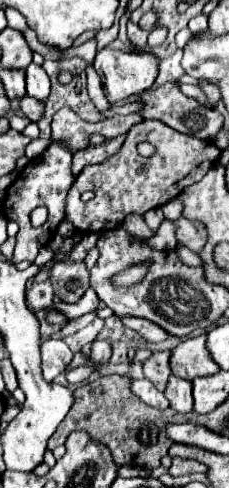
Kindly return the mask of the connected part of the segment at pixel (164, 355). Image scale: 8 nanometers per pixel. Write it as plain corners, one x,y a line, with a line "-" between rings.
155,352
149,356
149,360
145,360
143,364
143,372
145,378
157,388
157,390
165,390
167,380
171,376
171,368
169,368
169,356
171,352

